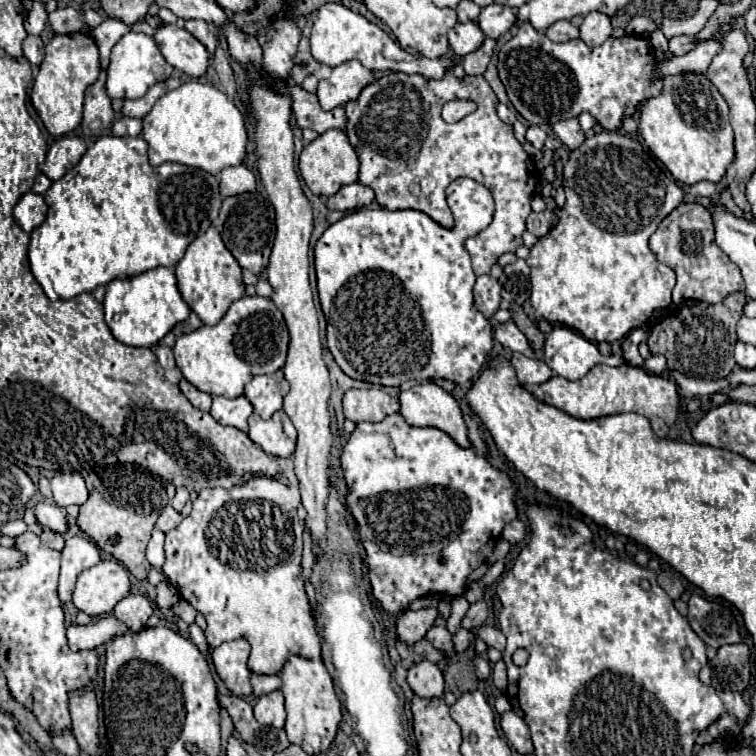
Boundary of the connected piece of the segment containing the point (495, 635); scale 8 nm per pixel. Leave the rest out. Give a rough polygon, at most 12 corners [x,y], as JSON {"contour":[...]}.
{"contour":[[492,625],[474,631],[486,645],[504,651],[506,637]]}

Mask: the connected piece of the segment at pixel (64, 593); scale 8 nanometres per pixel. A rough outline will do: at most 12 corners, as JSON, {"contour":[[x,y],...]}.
{"contour":[[82,535],[66,539],[58,597],[70,601],[76,577],[100,563],[100,549]]}

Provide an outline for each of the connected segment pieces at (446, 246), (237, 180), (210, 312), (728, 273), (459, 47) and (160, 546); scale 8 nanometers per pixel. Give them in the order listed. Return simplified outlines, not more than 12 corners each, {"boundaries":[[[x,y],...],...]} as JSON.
{"boundaries":[[[488,189],[452,229],[358,209],[314,247],[348,377],[472,381],[494,345],[464,241]],[[244,165],[220,173],[220,195],[254,191],[254,175]],[[214,225],[176,265],[206,325],[244,295],[242,269]],[[680,203],[650,237],[676,273],[674,303],[744,291],[708,235],[708,209]],[[458,23],[450,33],[450,47],[464,57],[484,43],[482,29]],[[152,531],[154,567],[164,561],[164,533]]]}

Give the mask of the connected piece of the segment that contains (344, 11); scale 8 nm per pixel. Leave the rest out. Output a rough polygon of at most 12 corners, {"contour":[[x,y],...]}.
{"contour":[[340,3],[318,9],[312,57],[442,79],[460,59],[426,59]]}

